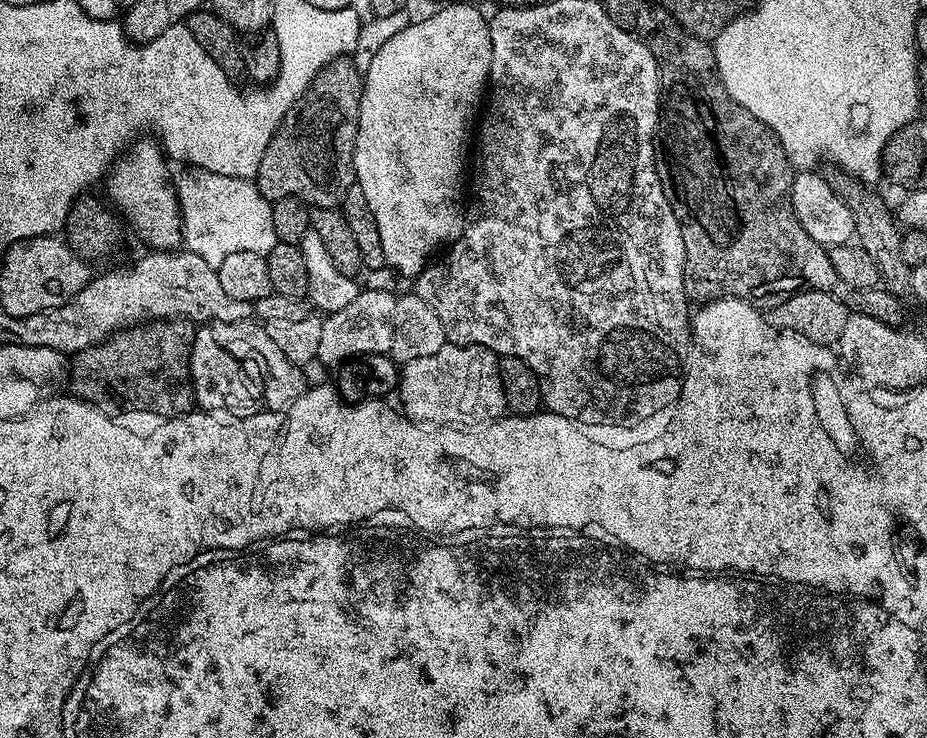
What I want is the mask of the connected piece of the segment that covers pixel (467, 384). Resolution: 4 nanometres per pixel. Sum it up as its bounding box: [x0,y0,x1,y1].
[399,342,506,426]

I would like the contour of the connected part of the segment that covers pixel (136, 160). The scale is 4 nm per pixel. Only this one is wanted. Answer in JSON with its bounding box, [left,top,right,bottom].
[106,138,182,250]

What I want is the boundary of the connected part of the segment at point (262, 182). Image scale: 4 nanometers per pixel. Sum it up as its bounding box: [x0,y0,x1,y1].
[254,58,362,208]

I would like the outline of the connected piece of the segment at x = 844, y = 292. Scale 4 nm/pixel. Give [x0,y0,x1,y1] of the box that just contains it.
[656,20,894,322]

